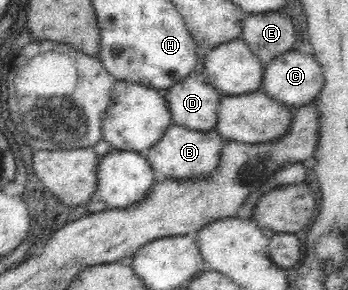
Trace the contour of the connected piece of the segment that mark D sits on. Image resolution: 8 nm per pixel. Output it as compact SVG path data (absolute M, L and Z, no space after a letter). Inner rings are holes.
M193 73L163 91L163 98L171 112L172 122L199 131L209 131L215 128L215 109L219 105L220 96L220 91Z

